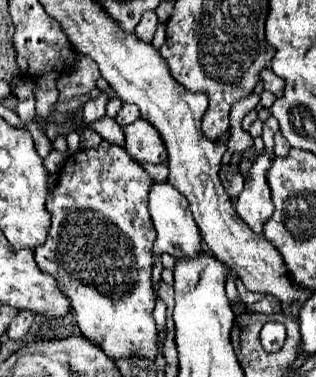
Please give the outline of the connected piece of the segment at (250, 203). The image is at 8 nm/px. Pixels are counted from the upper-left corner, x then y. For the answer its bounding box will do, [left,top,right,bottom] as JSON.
[237,116,279,234]

